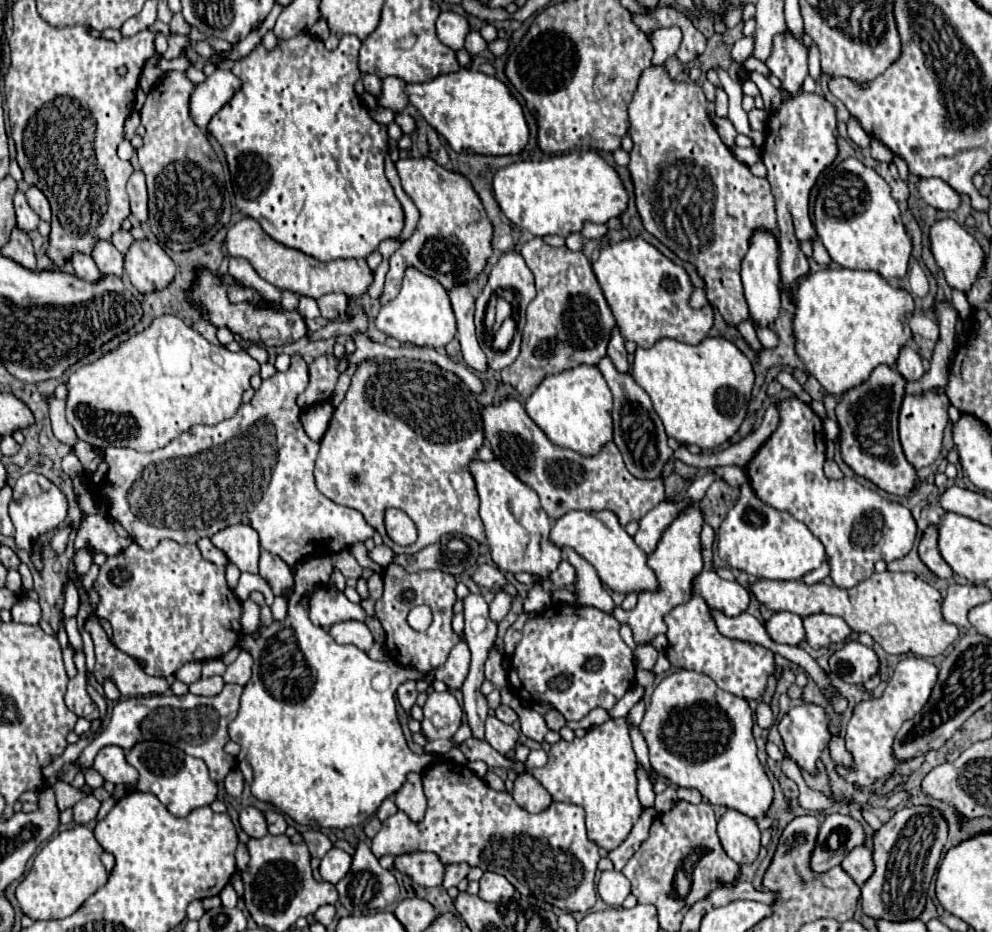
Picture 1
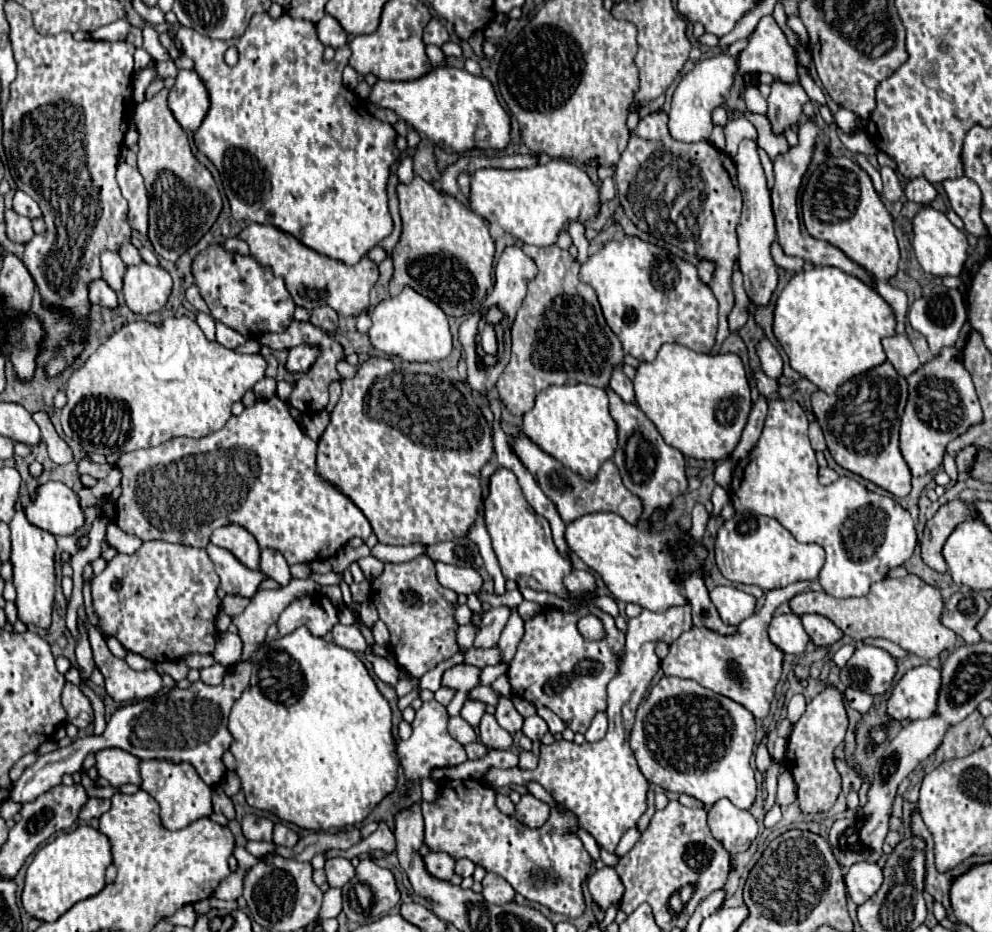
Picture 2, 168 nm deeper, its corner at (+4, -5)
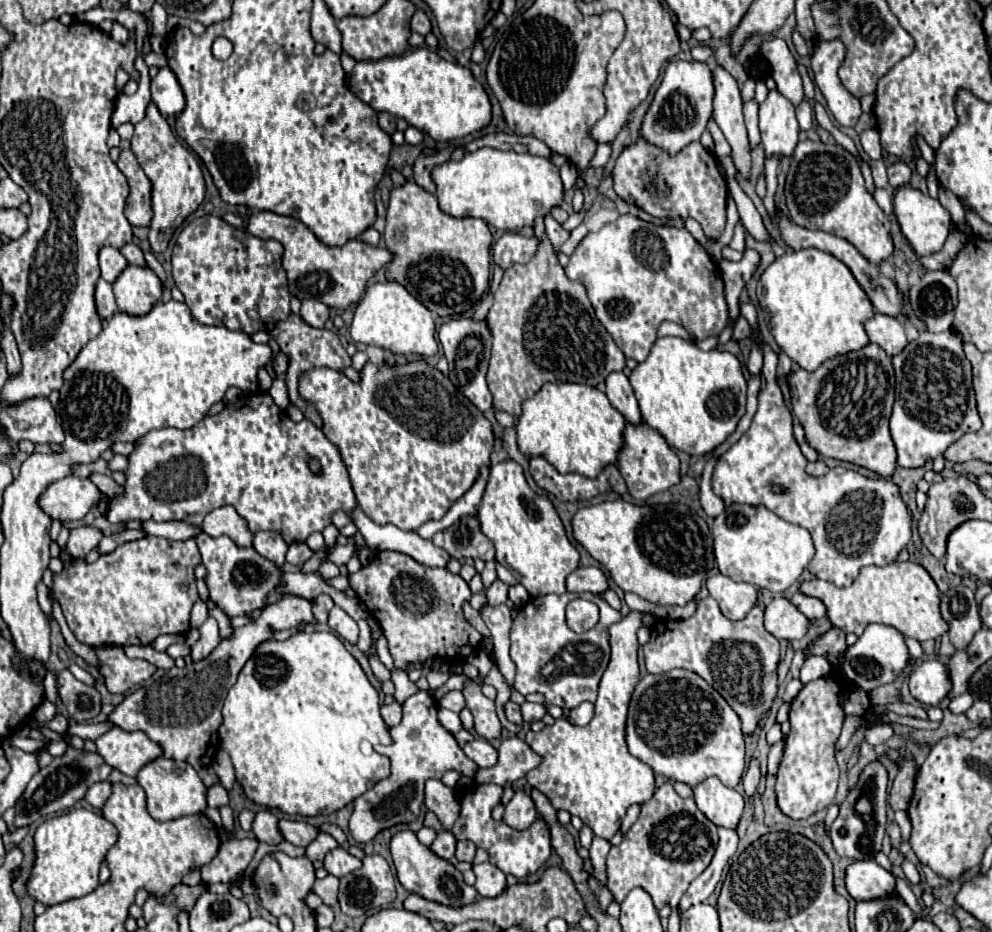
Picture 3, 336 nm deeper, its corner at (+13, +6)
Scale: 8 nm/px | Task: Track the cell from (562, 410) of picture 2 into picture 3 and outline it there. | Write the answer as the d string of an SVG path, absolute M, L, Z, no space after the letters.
M544 383L542 389L522 403L522 415L516 423L518 447L524 455L540 455L546 457L560 473L578 473L594 479L604 465L616 463L618 451L622 447L622 429L626 419L612 407L606 393L596 387L580 385L580 383Z

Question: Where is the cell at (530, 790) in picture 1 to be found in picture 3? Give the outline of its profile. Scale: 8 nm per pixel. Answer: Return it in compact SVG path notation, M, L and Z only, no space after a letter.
M518 789L510 803L506 805L504 823L510 825L512 829L528 829L536 817L538 813L532 797L524 789Z

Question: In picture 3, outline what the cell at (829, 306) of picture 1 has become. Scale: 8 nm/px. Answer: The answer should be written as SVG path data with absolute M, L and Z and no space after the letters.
M802 249L776 257L758 281L758 301L778 347L810 373L824 361L870 343L864 331L864 323L874 315L868 295L840 259L820 249Z

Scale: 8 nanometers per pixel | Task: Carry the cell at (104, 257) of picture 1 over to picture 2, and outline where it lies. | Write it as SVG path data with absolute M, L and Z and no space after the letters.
M103 252L101 254L101 270L103 270L103 280L115 292L121 292L121 288L123 288L123 276L125 276L127 266L123 264L123 260L119 260L117 252Z

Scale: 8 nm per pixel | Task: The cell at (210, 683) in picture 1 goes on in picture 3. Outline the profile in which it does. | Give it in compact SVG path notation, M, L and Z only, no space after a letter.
M208 617L202 625L200 625L200 639L196 641L196 645L192 647L192 661L202 661L206 659L214 649L216 645L220 643L220 637L218 637L218 625L216 625L216 619L214 617Z

